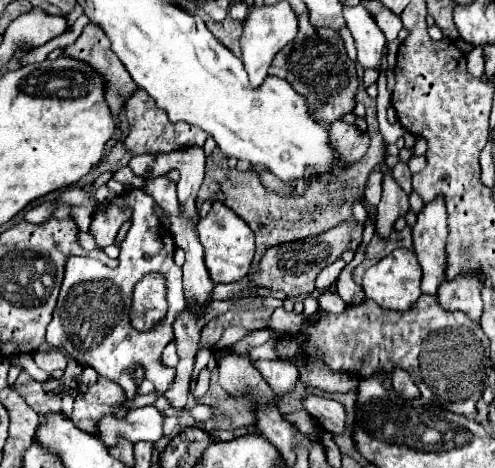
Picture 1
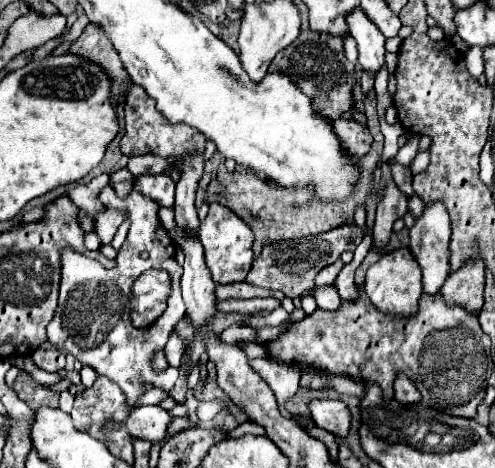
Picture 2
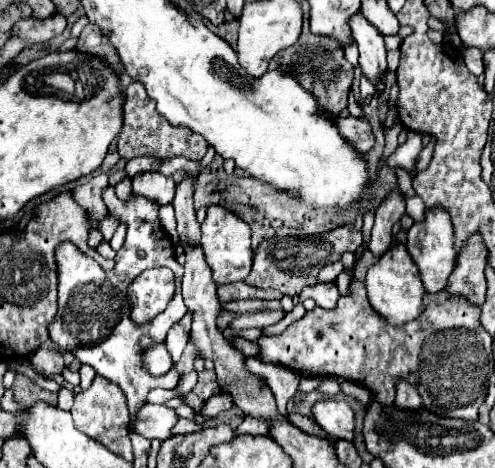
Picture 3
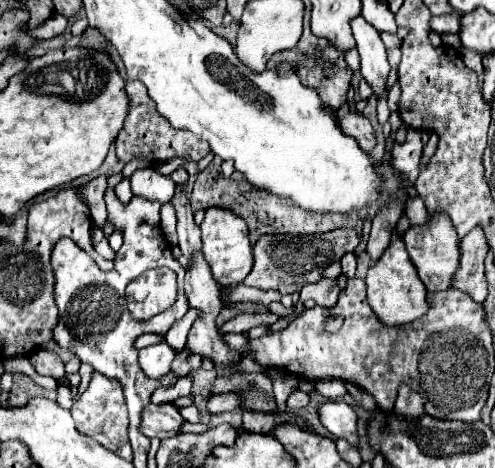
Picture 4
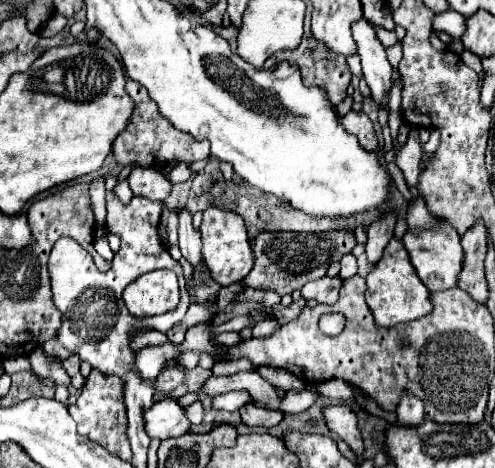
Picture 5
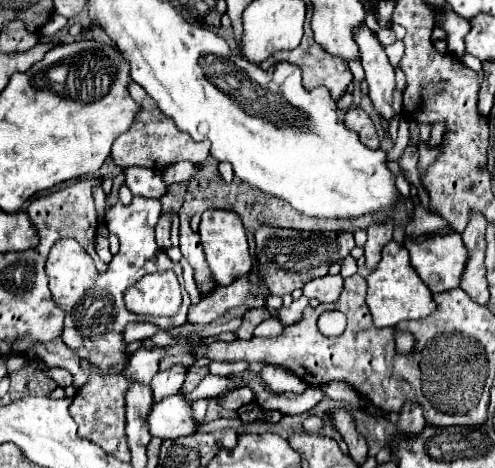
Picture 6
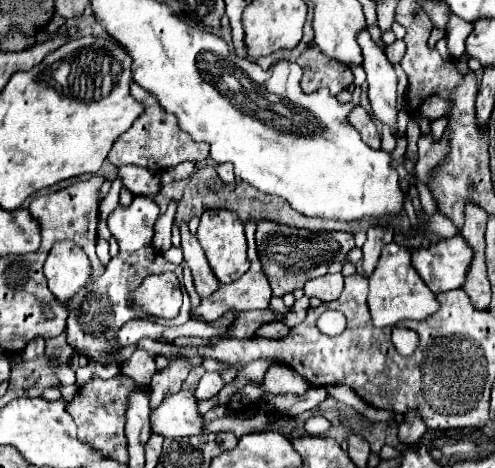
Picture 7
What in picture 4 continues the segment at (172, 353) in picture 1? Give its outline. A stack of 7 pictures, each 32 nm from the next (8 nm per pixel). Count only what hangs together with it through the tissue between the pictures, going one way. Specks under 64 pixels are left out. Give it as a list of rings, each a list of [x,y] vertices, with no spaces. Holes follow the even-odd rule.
[[[188,308],[188,312],[184,314],[183,318],[176,322],[166,333],[165,340],[176,355],[180,354],[185,348],[190,327],[200,318],[200,314],[202,312],[196,310],[196,308]]]

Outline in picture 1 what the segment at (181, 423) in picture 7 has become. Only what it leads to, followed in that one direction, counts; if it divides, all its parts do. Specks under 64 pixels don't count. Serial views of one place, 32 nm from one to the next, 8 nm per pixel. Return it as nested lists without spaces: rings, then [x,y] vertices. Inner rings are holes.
[[[144,406],[144,408],[132,408],[128,410],[126,418],[114,418],[104,416],[98,424],[98,432],[102,442],[110,448],[116,444],[116,438],[122,434],[132,444],[136,440],[146,442],[158,442],[164,436],[164,420],[166,416],[156,406]]]

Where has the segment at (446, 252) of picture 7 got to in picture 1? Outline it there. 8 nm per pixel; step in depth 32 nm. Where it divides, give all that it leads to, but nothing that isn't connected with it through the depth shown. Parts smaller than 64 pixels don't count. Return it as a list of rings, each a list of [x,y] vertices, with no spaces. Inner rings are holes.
[[[442,198],[428,202],[412,226],[414,254],[422,266],[422,292],[436,294],[446,280],[448,214]]]

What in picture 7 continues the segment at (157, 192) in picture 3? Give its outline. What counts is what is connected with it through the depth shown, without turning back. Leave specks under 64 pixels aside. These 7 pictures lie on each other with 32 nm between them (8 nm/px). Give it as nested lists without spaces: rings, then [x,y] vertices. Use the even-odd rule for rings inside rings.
[[[118,166],[118,176],[134,196],[152,196],[160,188],[160,176],[136,166]]]

